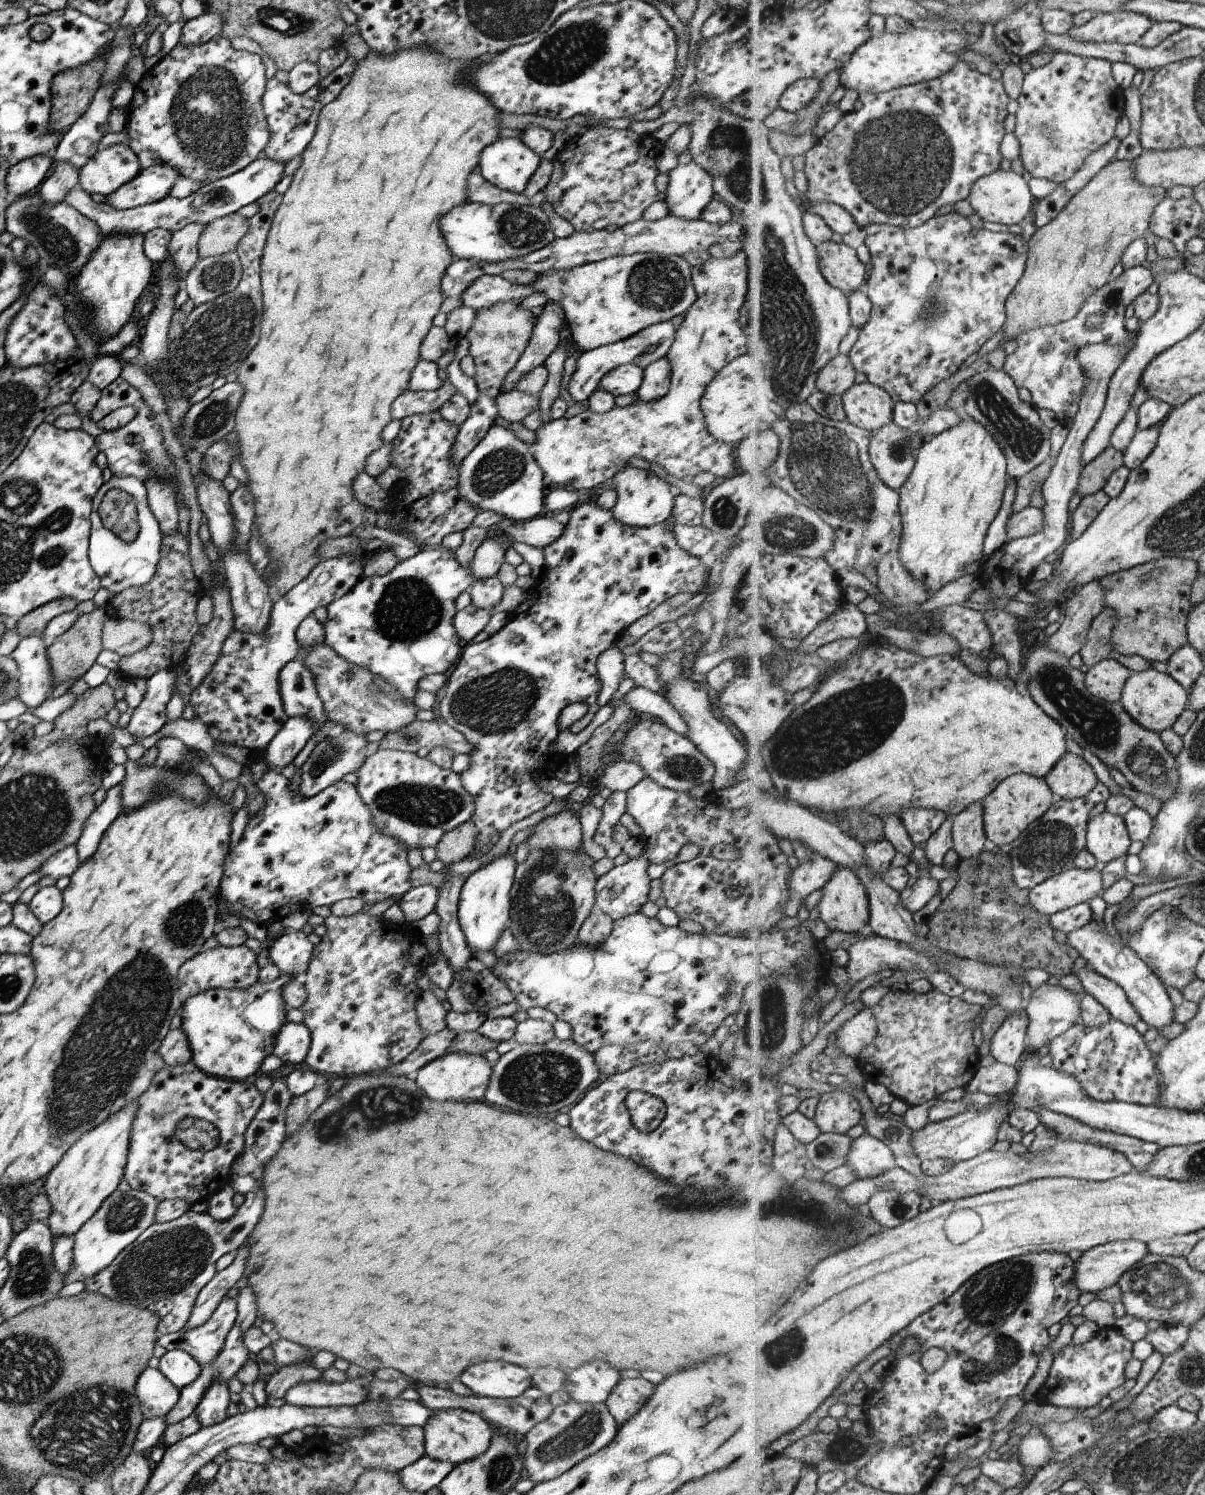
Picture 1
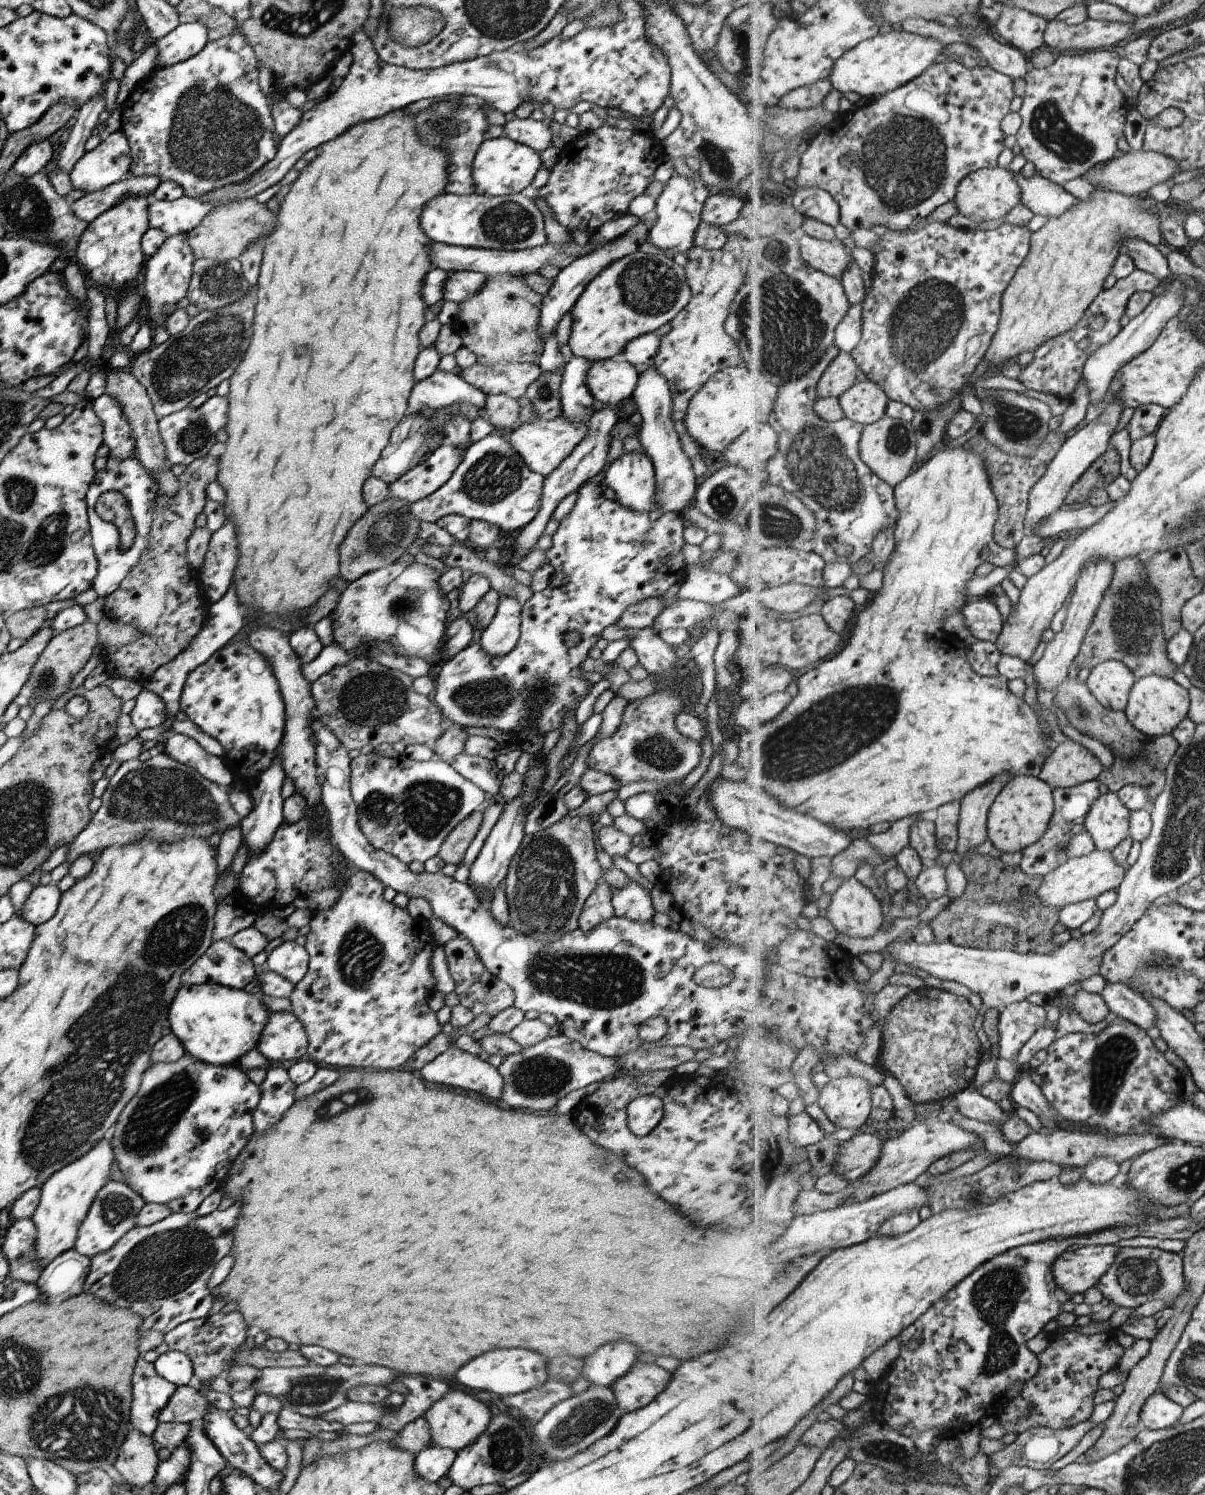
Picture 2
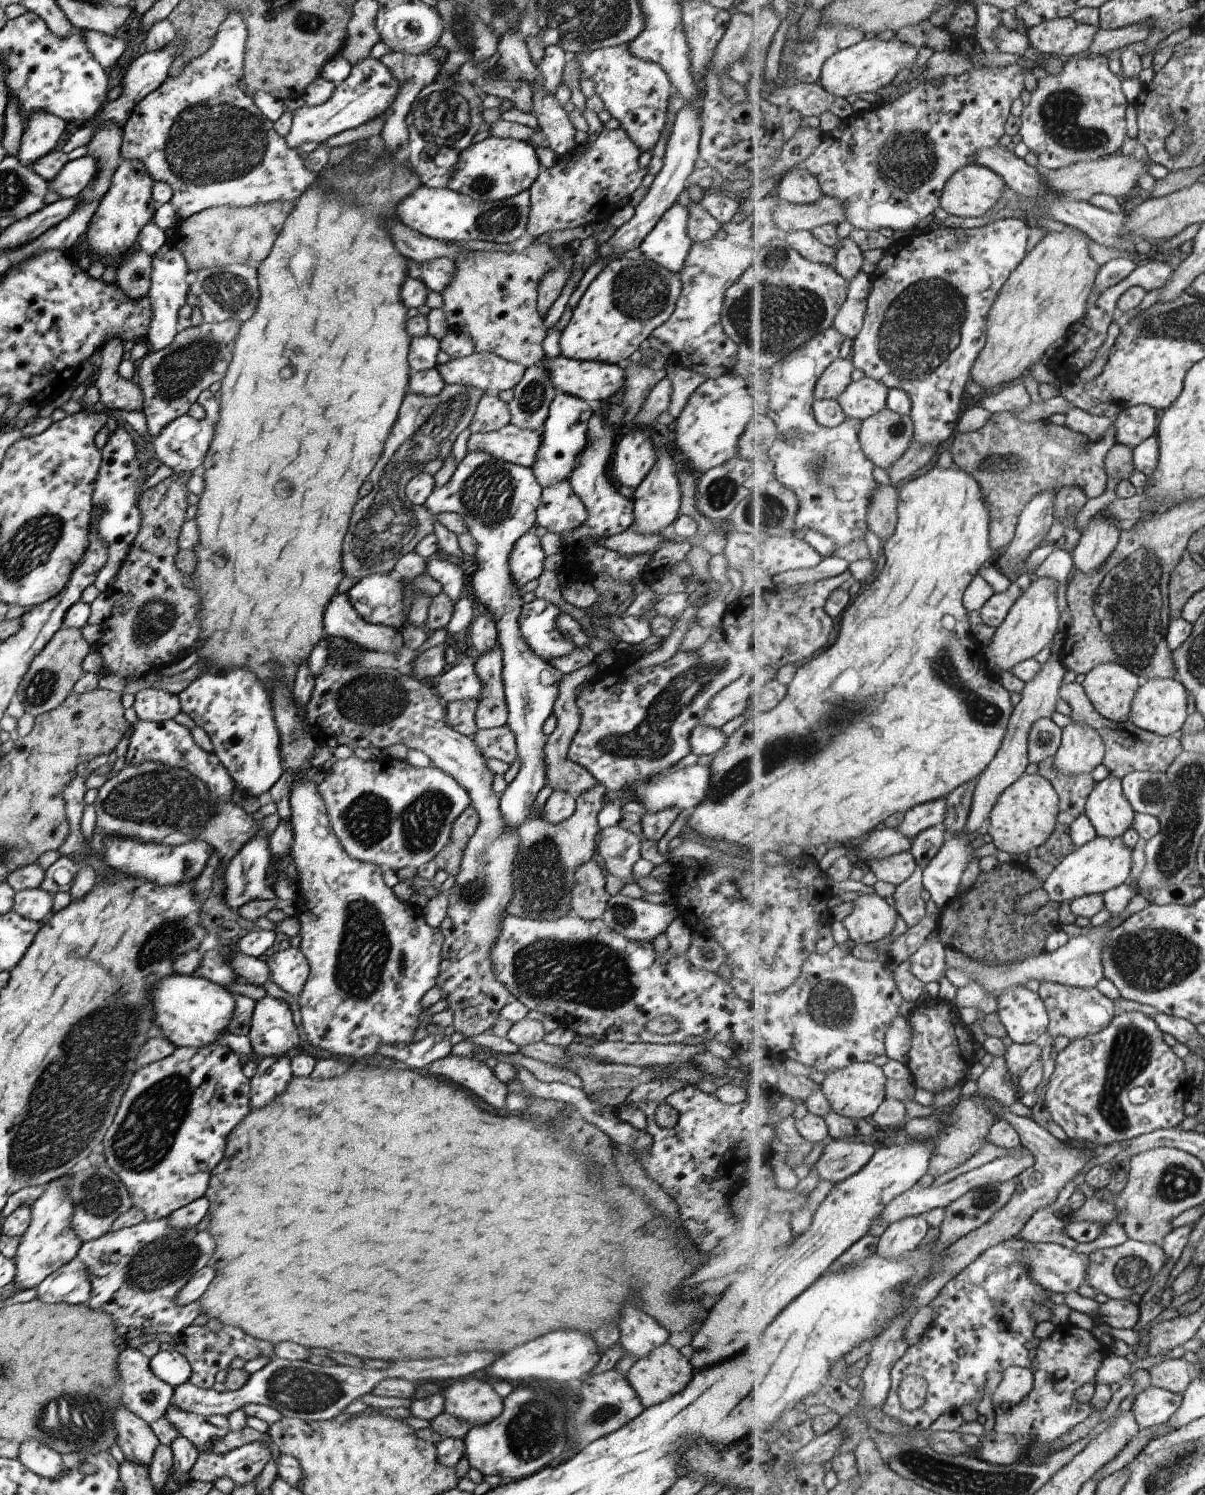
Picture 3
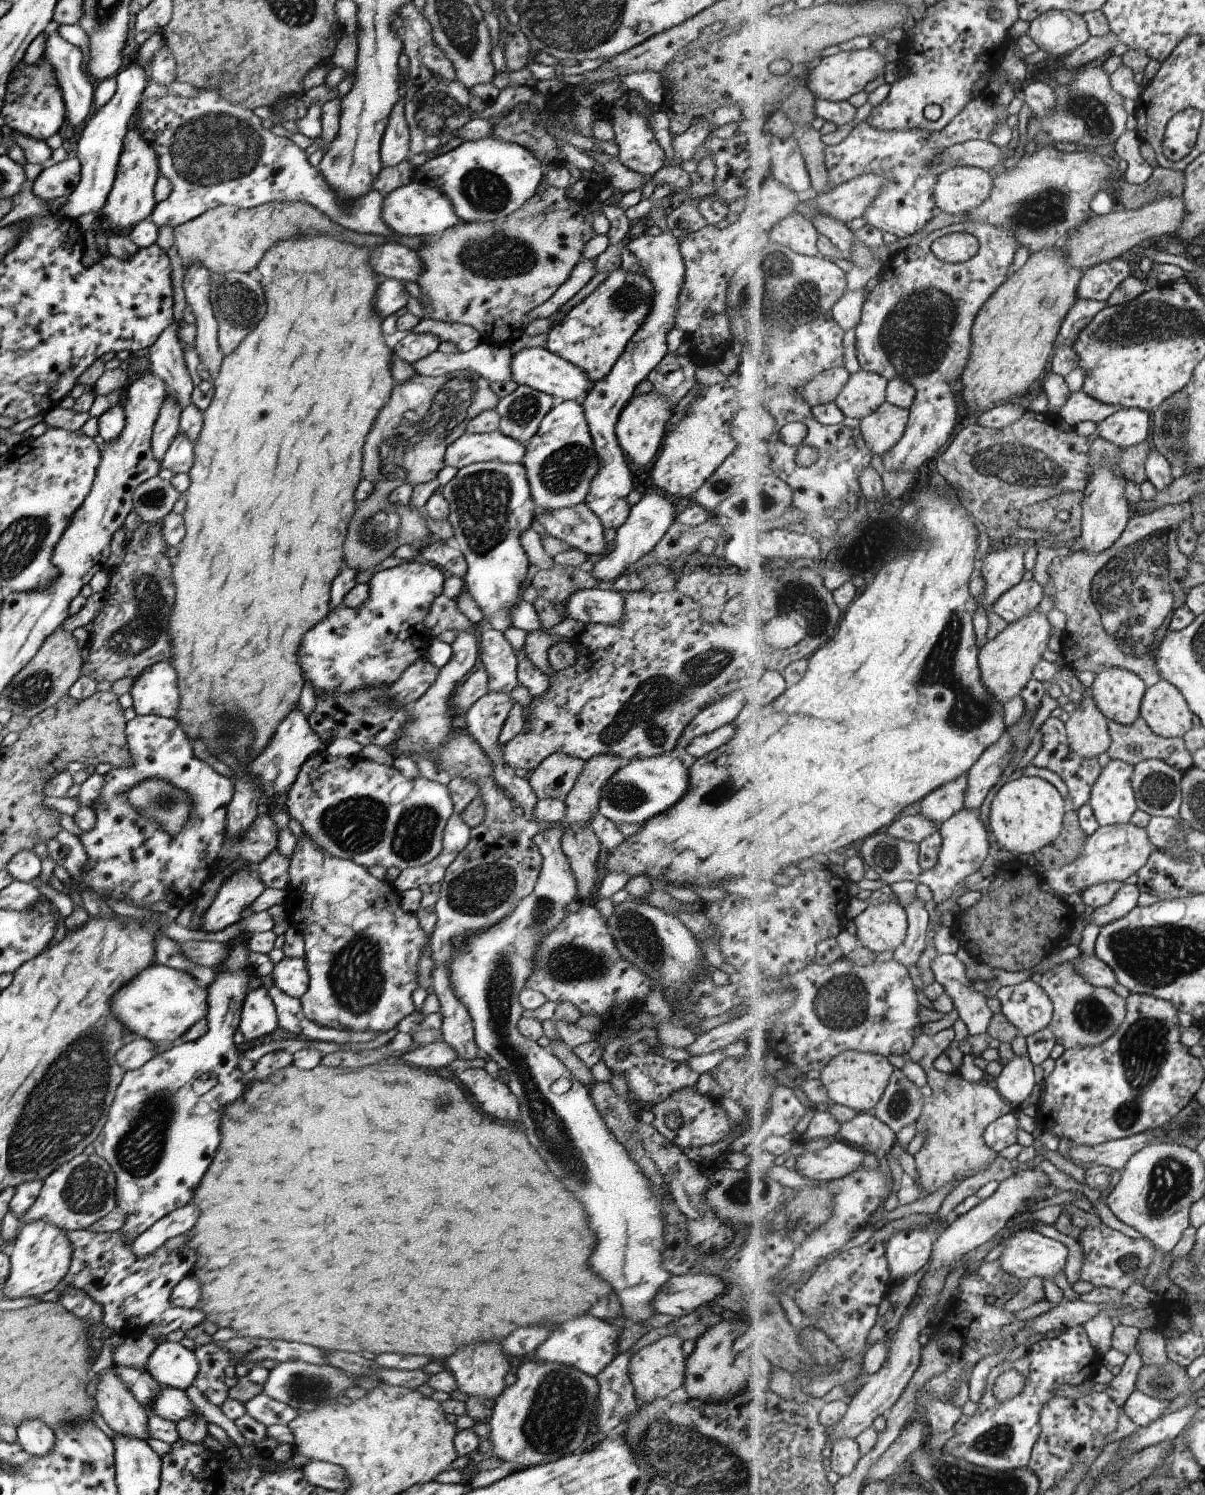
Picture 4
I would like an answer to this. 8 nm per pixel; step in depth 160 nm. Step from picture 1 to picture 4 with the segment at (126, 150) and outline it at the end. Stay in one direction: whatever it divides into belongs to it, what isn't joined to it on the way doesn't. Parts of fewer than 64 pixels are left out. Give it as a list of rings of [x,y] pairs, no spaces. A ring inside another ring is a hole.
[[[75,155],[67,159],[43,166],[32,183],[32,193],[42,201],[51,201],[59,196],[71,194],[80,175],[80,164]]]

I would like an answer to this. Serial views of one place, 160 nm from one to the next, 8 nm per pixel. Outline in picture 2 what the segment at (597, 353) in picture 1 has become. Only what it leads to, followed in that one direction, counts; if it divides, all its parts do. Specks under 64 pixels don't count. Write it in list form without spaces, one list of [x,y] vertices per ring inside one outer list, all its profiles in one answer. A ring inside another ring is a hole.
[[[647,333],[629,341],[618,355],[619,359],[627,361],[640,374],[653,367],[653,355],[657,350],[660,337]],[[581,357],[566,360],[559,385],[560,416],[566,421],[586,423],[593,414],[593,397],[584,385],[584,374],[590,362]]]

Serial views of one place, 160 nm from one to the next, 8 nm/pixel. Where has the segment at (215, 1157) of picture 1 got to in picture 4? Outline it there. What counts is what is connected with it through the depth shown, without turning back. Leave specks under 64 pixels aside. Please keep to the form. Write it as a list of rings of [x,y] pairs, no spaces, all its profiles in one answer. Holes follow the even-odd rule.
[[[242,932],[241,934],[233,937],[232,940],[225,943],[229,944],[228,953],[226,954],[224,961],[214,970],[214,979],[209,983],[209,986],[206,987],[207,1010],[205,1019],[208,1022],[208,1031],[193,1041],[186,1043],[177,1042],[176,1045],[174,1044],[168,1050],[153,1055],[147,1062],[143,1063],[143,1066],[140,1066],[135,1070],[126,1070],[122,1074],[121,1080],[113,1093],[113,1100],[110,1104],[109,1110],[107,1111],[107,1120],[105,1121],[101,1132],[92,1142],[95,1152],[94,1154],[107,1162],[109,1168],[111,1168],[115,1175],[115,1207],[117,1207],[124,1216],[122,1227],[119,1228],[117,1232],[126,1237],[126,1244],[129,1246],[137,1235],[145,1232],[145,1230],[147,1230],[154,1222],[157,1222],[157,1220],[162,1216],[169,1214],[169,1212],[176,1208],[187,1205],[187,1202],[191,1200],[193,1190],[195,1190],[195,1186],[200,1184],[201,1176],[203,1176],[203,1172],[207,1170],[207,1166],[211,1164],[211,1158],[213,1158],[213,1154],[215,1154],[215,1148],[217,1148],[217,1144],[219,1144],[219,1140],[221,1140],[219,1130],[222,1108],[230,1102],[233,1102],[235,1098],[239,1098],[243,1092],[244,1084],[248,1076],[237,1069],[237,1061],[241,1057],[241,1053],[236,1050],[231,1038],[233,1033],[238,1030],[241,1003],[243,1002],[245,995],[248,993],[247,990],[249,990],[248,978],[250,975],[250,967],[246,958],[250,950],[248,949],[246,942],[250,936],[251,934]]]

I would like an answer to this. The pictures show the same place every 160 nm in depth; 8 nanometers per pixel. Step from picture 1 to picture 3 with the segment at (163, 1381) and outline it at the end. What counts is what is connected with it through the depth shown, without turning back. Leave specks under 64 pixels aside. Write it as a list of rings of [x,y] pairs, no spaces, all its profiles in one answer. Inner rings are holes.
[[[127,1346],[114,1360],[116,1370],[116,1383],[114,1386],[119,1395],[119,1402],[128,1411],[131,1411],[147,1424],[164,1416],[165,1409],[170,1405],[174,1391],[172,1386],[159,1380],[149,1370],[149,1359],[150,1358],[143,1356],[141,1351]]]

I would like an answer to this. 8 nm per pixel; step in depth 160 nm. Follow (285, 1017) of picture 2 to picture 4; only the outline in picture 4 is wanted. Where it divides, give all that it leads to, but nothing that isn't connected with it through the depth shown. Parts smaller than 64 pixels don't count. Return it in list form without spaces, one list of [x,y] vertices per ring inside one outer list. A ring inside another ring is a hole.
[[[255,987],[247,992],[241,1003],[238,1020],[238,1031],[244,1041],[257,1040],[278,1027],[269,993],[263,987]]]

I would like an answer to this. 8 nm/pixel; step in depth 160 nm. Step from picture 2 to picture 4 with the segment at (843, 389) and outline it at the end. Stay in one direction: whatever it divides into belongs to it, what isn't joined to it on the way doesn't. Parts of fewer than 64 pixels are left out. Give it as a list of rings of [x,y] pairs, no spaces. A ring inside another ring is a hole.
[[[834,367],[823,371],[812,378],[799,392],[812,409],[837,400],[843,387],[850,380],[849,370],[845,367]]]

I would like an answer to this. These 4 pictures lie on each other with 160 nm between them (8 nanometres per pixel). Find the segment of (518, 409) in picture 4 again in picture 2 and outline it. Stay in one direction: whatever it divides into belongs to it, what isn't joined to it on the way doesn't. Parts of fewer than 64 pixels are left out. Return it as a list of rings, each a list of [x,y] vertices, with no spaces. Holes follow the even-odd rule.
[[[561,371],[539,373],[525,389],[523,398],[529,400],[539,421],[550,421],[560,416],[559,385]]]

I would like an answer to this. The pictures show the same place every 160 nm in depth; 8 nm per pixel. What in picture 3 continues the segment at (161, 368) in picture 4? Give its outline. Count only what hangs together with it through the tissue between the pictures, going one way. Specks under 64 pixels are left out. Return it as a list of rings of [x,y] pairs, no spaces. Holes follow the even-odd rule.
[[[172,240],[161,245],[159,250],[151,255],[150,263],[150,285],[147,296],[150,300],[151,320],[144,340],[149,350],[158,351],[169,346],[179,331],[176,314],[181,305],[186,303],[185,297],[189,286],[185,283],[185,275],[189,270],[184,256],[174,247]]]

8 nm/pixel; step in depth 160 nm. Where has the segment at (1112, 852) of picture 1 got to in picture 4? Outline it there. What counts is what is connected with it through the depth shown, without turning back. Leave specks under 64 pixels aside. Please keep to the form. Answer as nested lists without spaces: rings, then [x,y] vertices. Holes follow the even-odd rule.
[[[1110,759],[1102,768],[1089,800],[1101,827],[1128,823],[1139,809],[1132,781],[1135,767],[1124,760]]]

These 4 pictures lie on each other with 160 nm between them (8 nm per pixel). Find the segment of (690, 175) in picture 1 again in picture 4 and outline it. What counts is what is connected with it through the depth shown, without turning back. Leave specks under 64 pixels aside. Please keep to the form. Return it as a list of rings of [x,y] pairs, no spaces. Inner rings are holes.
[[[669,232],[657,236],[641,234],[637,238],[628,237],[620,244],[620,248],[619,268],[643,275],[652,284],[650,309],[642,324],[627,341],[624,351],[613,363],[611,370],[601,380],[592,383],[585,396],[579,401],[598,464],[584,503],[600,520],[602,528],[615,529],[627,518],[630,506],[627,505],[625,496],[632,488],[627,460],[622,455],[614,435],[614,424],[623,405],[633,394],[635,386],[646,378],[648,372],[658,370],[660,360],[667,354],[665,336],[675,327],[678,294],[684,279],[684,264],[678,251],[678,242]]]

